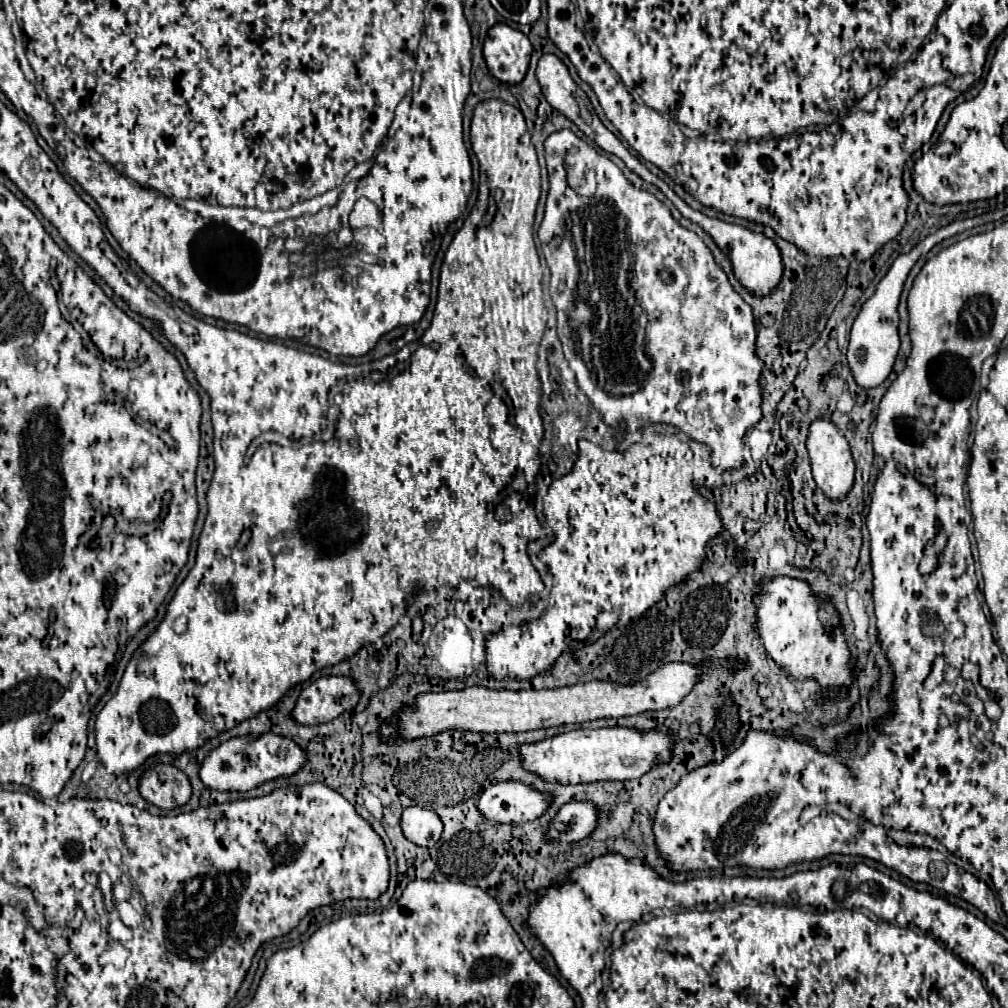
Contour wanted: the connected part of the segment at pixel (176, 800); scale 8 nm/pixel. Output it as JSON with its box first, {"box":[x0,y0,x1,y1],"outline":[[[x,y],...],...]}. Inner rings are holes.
{"box":[138,763,192,809],"outline":[[[156,763],[148,771],[144,771],[138,791],[148,803],[162,809],[176,809],[188,803],[192,795],[188,777],[174,765],[166,763]]]}

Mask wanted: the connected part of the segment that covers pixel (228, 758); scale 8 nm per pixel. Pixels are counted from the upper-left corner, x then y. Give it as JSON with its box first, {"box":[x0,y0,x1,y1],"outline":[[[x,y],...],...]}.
{"box":[200,733,306,791],"outline":[[[264,733],[254,737],[248,747],[244,747],[244,741],[244,737],[232,737],[204,757],[200,765],[200,779],[206,787],[216,791],[250,791],[252,787],[258,787],[264,781],[282,775],[294,775],[306,761],[304,751],[292,739],[286,737]]]}

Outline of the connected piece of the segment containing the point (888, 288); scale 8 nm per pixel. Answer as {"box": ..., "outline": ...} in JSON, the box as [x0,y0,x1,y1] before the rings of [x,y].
{"box":[848,213,997,389],"outline":[[[990,213],[990,215],[980,215],[976,219],[964,219],[964,221],[954,221],[942,229],[938,229],[936,233],[928,235],[926,239],[922,239],[910,253],[906,255],[898,255],[898,259],[892,263],[892,267],[888,269],[888,273],[882,277],[882,281],[878,283],[874,295],[862,305],[854,325],[852,325],[852,331],[850,331],[850,345],[848,345],[848,365],[852,369],[852,375],[856,379],[856,383],[864,389],[870,389],[870,387],[878,387],[880,383],[884,383],[884,379],[892,373],[892,365],[896,361],[896,355],[898,355],[898,349],[900,349],[900,337],[898,337],[898,301],[900,301],[900,293],[902,293],[902,287],[904,287],[904,281],[910,273],[910,269],[914,267],[914,263],[926,255],[936,243],[948,239],[948,237],[954,237],[962,231],[972,229],[972,227],[978,227],[982,224],[989,222],[995,222],[997,219],[997,213]]]}

